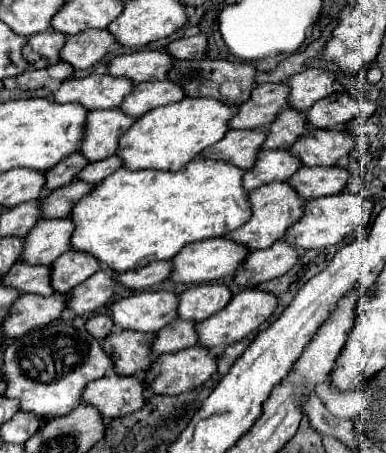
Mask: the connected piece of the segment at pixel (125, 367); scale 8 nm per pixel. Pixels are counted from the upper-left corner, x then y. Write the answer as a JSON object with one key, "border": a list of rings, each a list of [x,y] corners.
{"border":[[[111,332],[103,340],[103,350],[111,356],[113,368],[119,376],[143,376],[143,370],[151,364],[153,334],[143,332]]]}

